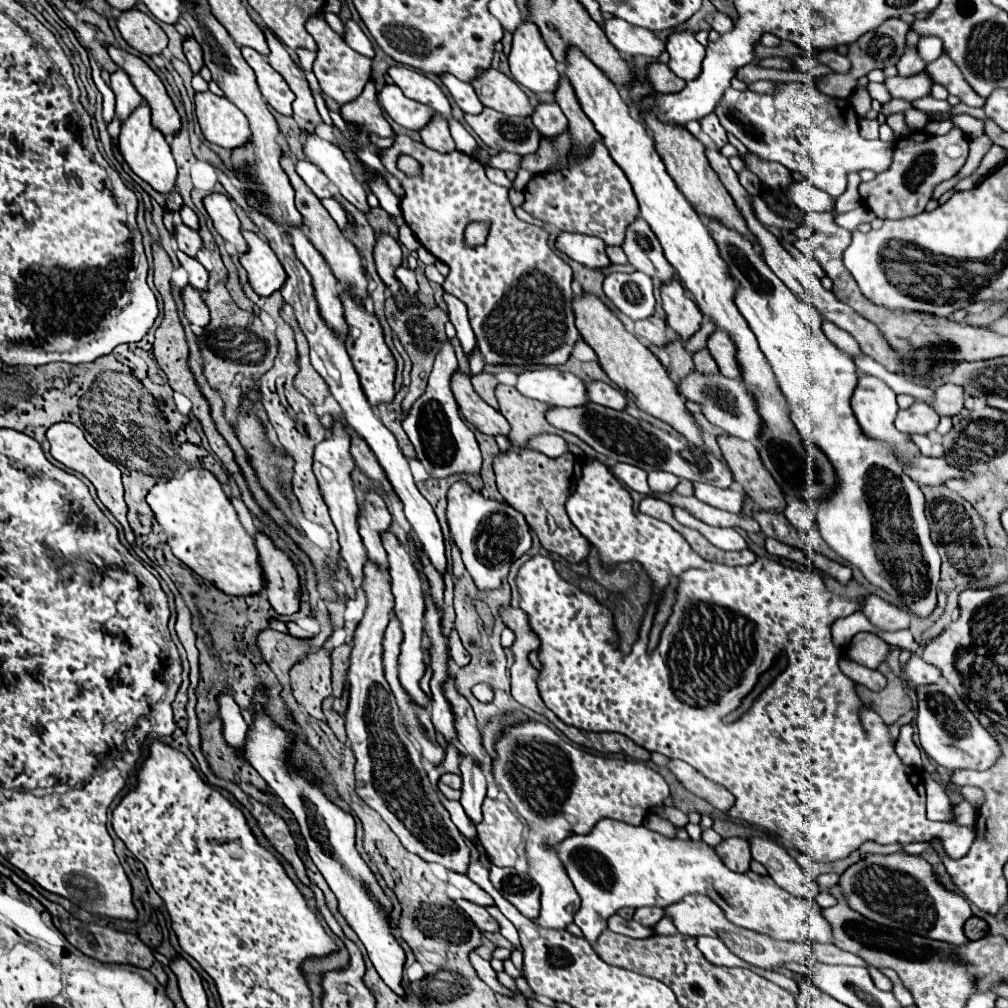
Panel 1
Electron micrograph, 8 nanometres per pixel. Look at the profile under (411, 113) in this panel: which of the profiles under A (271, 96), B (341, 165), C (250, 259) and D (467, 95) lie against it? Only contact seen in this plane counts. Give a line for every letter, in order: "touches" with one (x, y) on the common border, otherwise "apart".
A: apart
B: apart
C: apart
D: apart

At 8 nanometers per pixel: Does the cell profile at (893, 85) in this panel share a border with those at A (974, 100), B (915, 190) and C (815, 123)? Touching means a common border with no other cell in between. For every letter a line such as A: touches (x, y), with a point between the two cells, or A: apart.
A: touches (930, 76)
B: apart
C: apart

